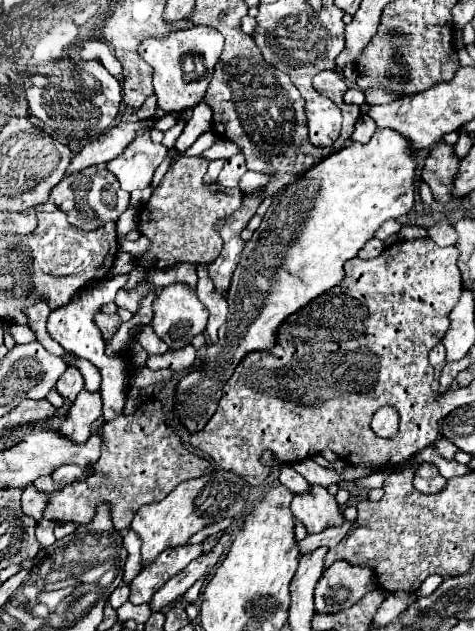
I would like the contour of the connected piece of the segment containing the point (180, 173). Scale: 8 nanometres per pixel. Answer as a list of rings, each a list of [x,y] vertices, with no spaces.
[[[180,157],[164,175],[150,201],[142,207],[138,215],[138,231],[140,235],[150,239],[150,247],[146,253],[136,257],[136,265],[144,269],[168,269],[178,263],[208,265],[218,257],[222,249],[222,239],[214,231],[214,223],[240,209],[242,192],[238,187],[230,189],[220,185],[204,185],[202,177],[206,173],[206,167],[208,161],[202,161],[200,157]]]

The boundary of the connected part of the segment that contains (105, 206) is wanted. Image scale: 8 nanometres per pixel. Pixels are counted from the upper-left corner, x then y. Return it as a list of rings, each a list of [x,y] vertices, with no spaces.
[[[94,165],[90,169],[82,169],[80,173],[66,175],[50,193],[52,201],[58,209],[62,209],[70,221],[70,225],[82,231],[94,231],[108,221],[118,221],[118,217],[128,209],[130,193],[122,191],[118,179],[104,167]]]

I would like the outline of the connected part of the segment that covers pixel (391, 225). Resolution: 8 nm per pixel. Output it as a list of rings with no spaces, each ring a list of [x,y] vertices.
[[[390,219],[390,221],[386,221],[380,229],[378,229],[378,233],[374,233],[378,239],[388,239],[390,235],[396,235],[400,231],[400,223],[398,221],[394,221],[394,219]]]

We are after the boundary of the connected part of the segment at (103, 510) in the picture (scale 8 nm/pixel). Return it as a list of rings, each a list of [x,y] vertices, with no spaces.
[[[100,503],[96,517],[89,524],[79,525],[78,527],[78,533],[88,530],[96,530],[93,532],[100,534],[112,534],[112,521],[110,521],[110,507],[108,507],[108,503]]]

